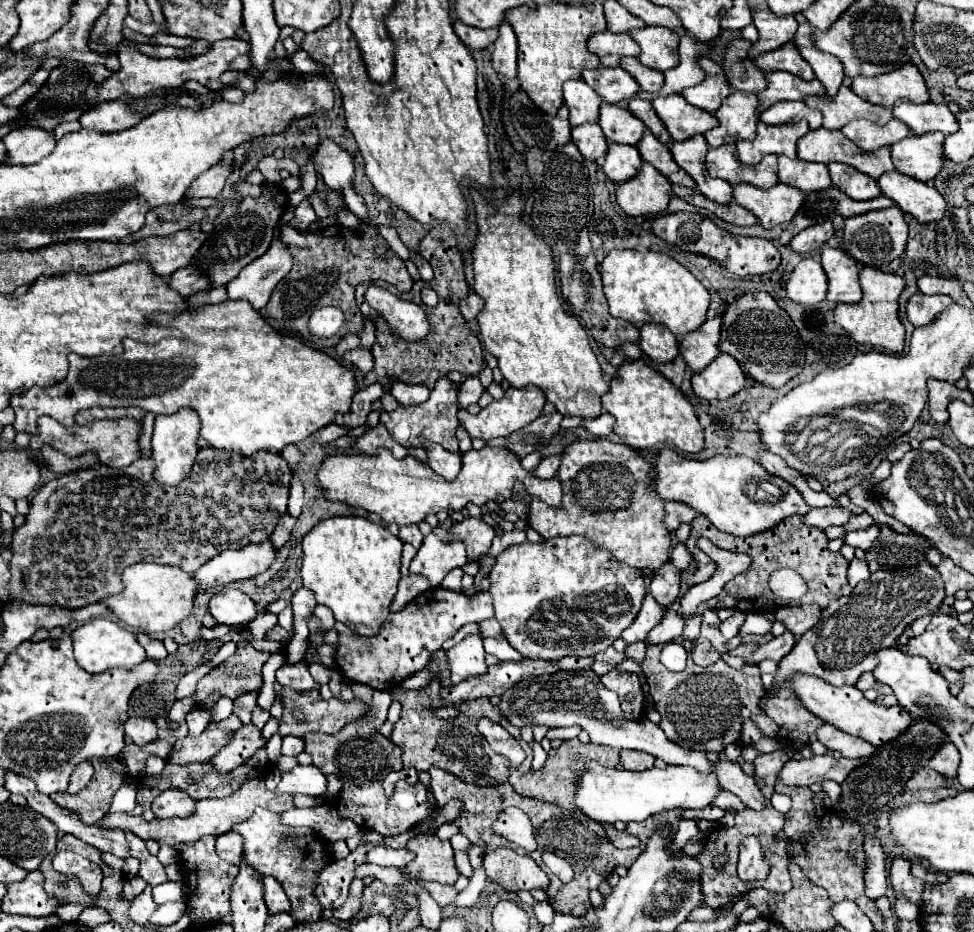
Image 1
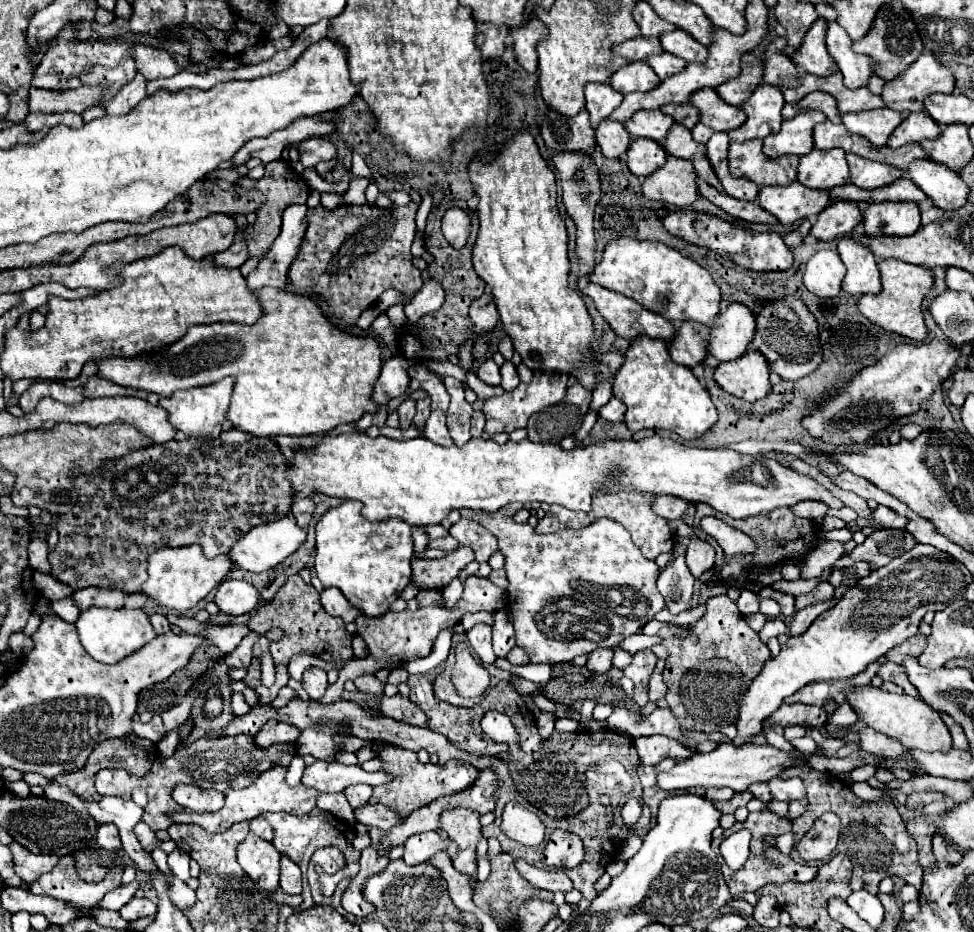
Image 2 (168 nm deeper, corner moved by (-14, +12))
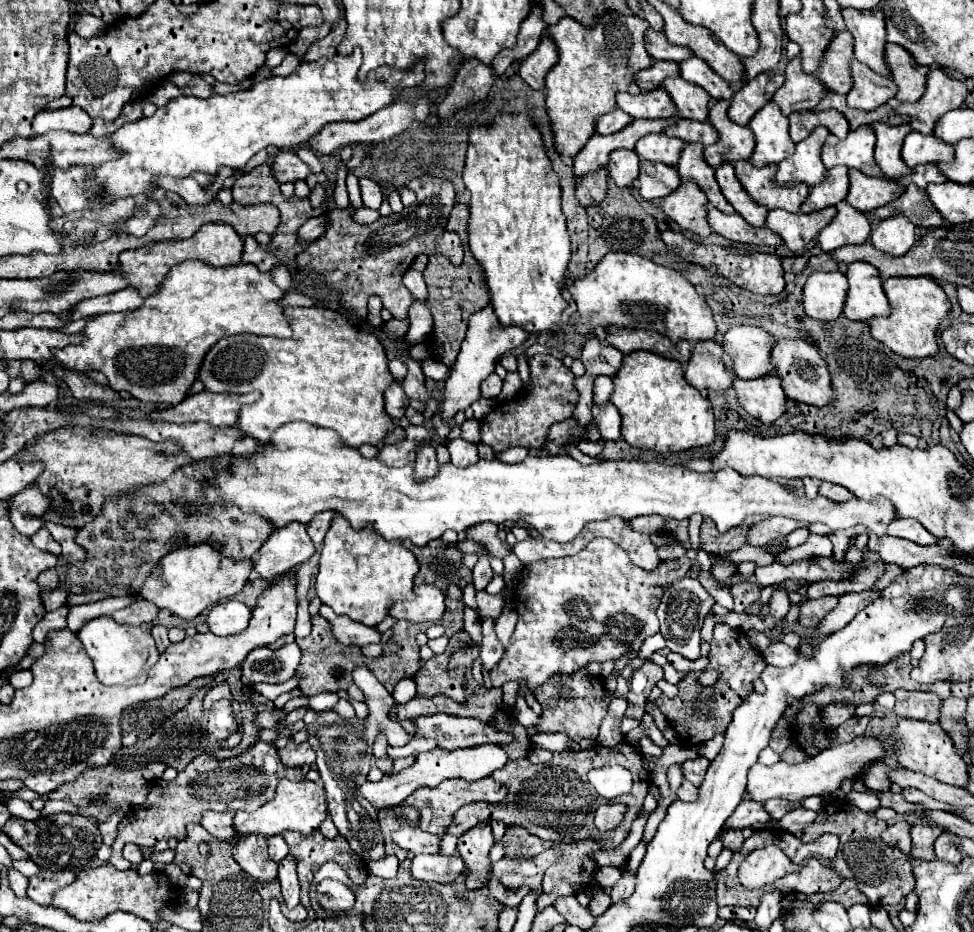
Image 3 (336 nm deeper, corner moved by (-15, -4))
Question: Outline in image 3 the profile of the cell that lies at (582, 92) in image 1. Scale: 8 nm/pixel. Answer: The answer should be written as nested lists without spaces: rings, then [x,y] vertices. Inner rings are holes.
[[[620,108],[604,114],[598,118],[596,122],[596,132],[600,134],[612,134],[612,132],[620,132],[620,128],[626,128],[632,122],[632,116],[628,116],[626,112],[622,112]]]

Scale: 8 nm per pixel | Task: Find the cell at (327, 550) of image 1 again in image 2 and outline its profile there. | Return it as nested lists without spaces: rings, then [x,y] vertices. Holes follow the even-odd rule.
[[[345,500],[319,518],[315,572],[325,588],[339,588],[363,616],[377,618],[389,612],[389,606],[411,582],[411,526],[399,518],[369,522],[361,516],[361,508],[363,504]]]

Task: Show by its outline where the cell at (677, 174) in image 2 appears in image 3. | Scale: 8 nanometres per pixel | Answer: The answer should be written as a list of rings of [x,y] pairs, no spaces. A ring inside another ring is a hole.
[[[684,180],[676,192],[662,198],[660,210],[666,212],[682,230],[698,234],[702,238],[712,234],[706,220],[708,198],[690,180]]]

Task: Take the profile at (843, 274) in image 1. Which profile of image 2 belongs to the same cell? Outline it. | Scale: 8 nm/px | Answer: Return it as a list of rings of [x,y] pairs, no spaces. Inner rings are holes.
[[[841,236],[837,240],[837,252],[847,266],[847,276],[843,280],[843,290],[847,294],[863,296],[881,292],[877,260],[867,246],[857,244],[849,236]]]

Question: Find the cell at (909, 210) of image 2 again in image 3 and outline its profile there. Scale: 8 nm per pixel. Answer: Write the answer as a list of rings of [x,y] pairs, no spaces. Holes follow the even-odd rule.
[[[900,214],[882,220],[870,234],[870,244],[890,256],[904,256],[914,242],[916,226]]]

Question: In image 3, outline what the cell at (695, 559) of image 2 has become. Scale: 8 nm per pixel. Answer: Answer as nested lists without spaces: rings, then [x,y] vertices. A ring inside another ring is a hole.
[[[716,560],[714,566],[712,566],[712,574],[718,582],[728,582],[736,572],[736,566],[732,562],[726,562],[726,560]]]

